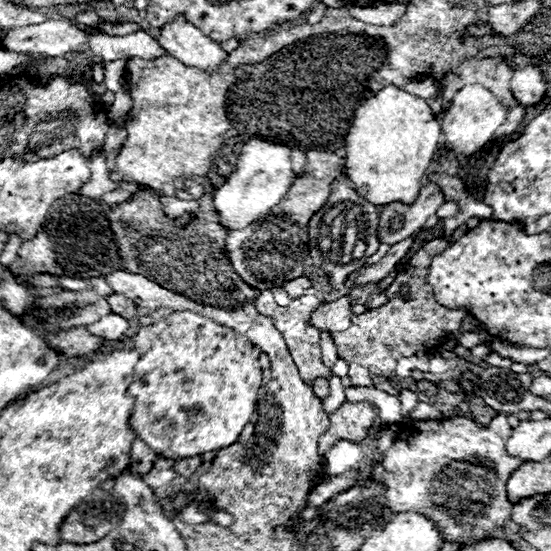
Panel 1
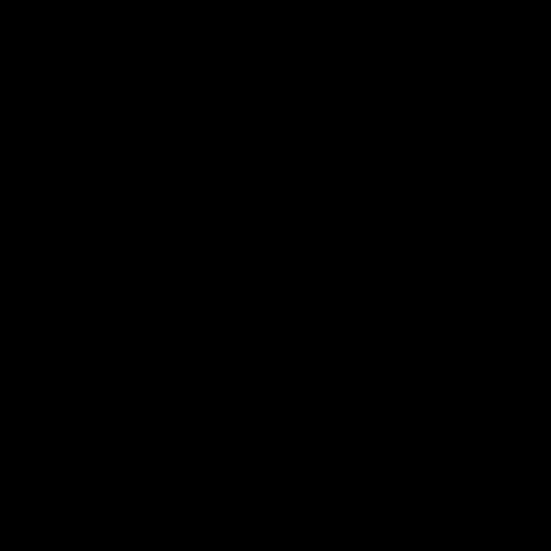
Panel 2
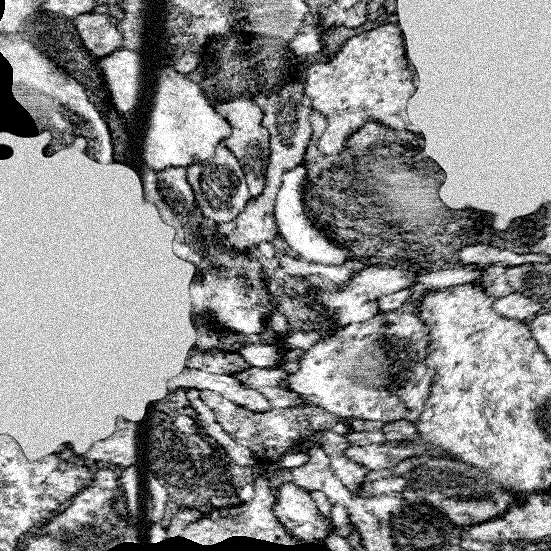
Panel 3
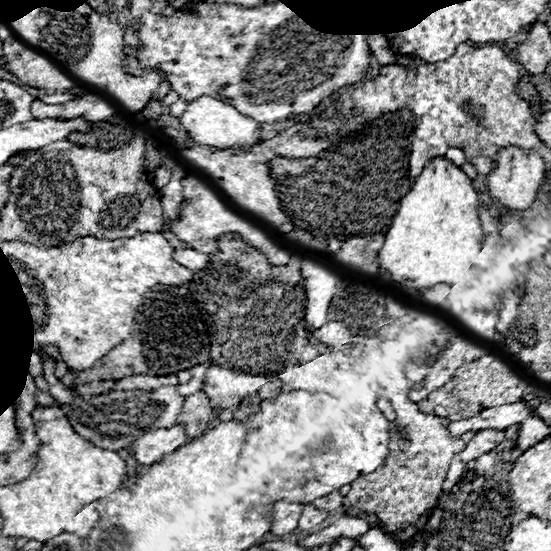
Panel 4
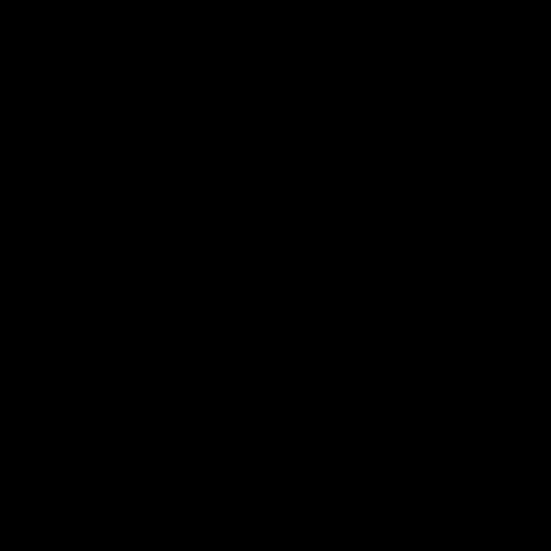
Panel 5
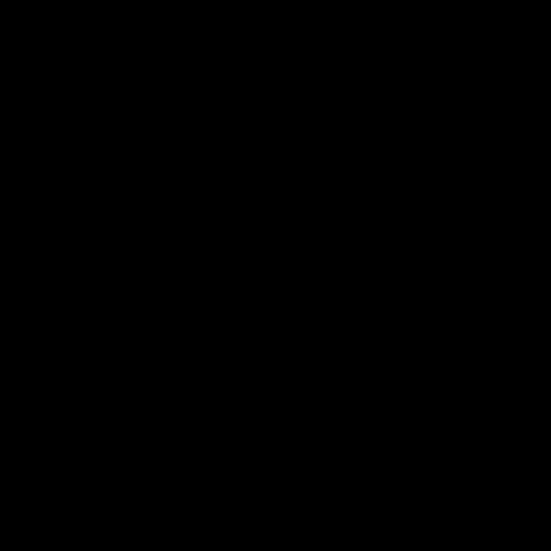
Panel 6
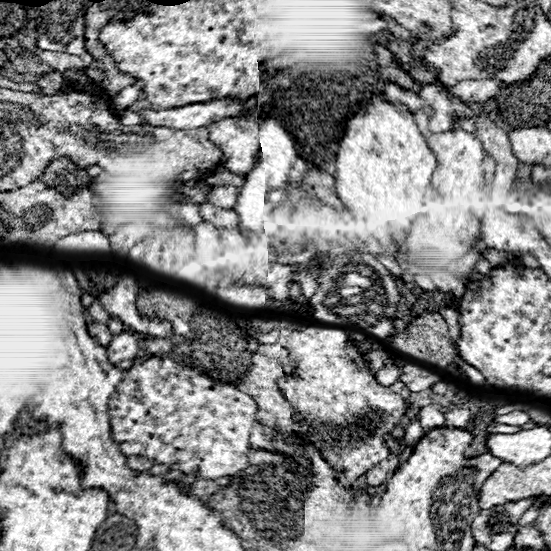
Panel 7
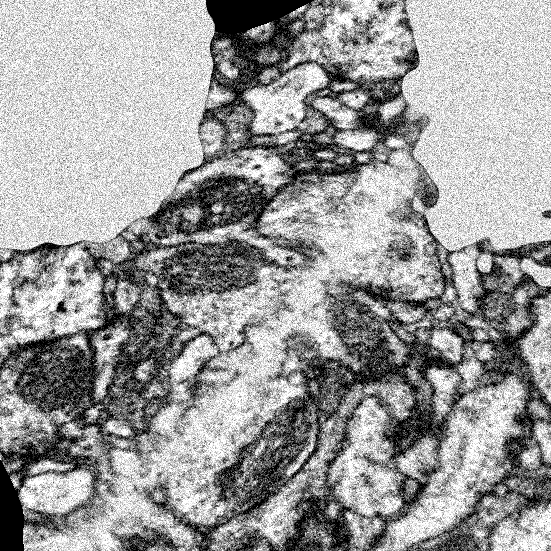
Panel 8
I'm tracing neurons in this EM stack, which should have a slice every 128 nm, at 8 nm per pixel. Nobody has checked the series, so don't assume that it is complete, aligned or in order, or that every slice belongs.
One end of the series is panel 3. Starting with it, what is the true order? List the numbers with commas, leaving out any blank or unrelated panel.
3, 4, 1, 7, 8

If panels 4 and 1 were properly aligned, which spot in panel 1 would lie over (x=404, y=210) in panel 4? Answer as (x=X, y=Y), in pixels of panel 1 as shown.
(x=358, y=133)

